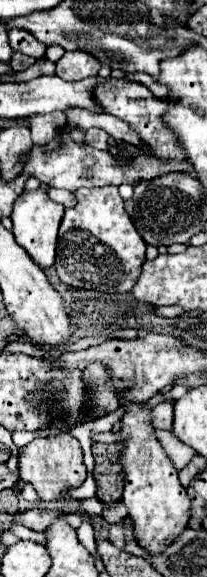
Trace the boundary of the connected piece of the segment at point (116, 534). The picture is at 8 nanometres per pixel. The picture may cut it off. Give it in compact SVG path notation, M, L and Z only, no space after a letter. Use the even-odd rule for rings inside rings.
M123 518L121 522L111 524L109 534L107 534L107 538L109 538L109 540L113 540L113 546L117 546L119 550L125 550L125 546L127 546L127 540L125 540L125 530L123 530L125 526L133 526L133 522L131 522L129 518Z

